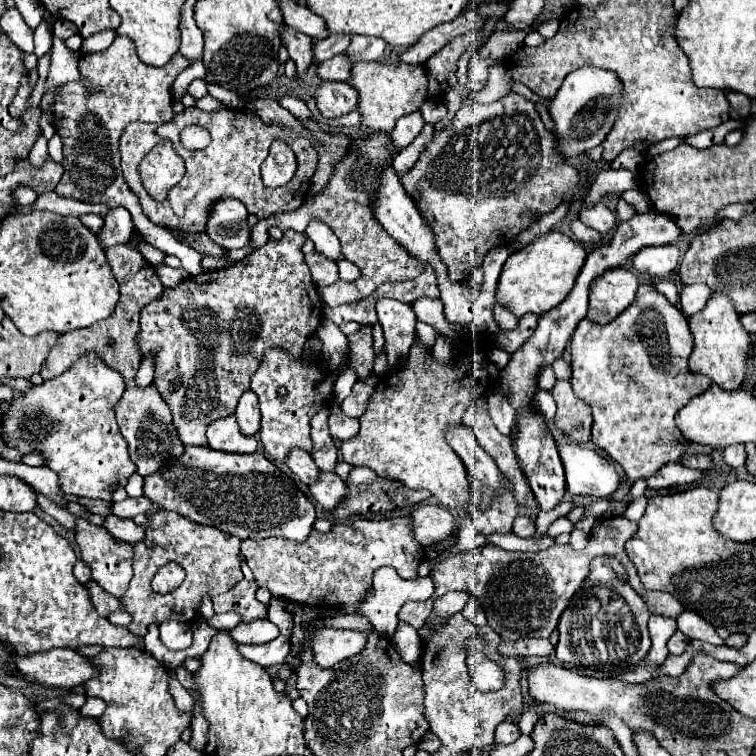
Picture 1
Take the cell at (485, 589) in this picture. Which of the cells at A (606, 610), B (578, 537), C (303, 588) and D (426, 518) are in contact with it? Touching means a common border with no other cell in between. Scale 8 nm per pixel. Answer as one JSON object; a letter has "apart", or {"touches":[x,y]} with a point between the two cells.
{"A":{"touches":[585,577]},"B":{"touches":[583,549]},"C":{"touches":[420,555]},"D":{"touches":[437,541]}}

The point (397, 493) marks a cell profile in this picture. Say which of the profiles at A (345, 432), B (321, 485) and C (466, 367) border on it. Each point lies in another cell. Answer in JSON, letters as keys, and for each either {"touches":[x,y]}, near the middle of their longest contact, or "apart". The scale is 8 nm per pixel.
{"A":"apart","B":{"touches":[343,497]},"C":{"touches":[395,480]}}

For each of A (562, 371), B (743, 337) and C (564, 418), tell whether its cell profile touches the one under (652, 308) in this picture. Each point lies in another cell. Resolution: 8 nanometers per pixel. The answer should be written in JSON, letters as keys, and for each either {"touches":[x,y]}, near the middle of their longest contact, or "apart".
{"A":{"touches":[571,371]},"B":{"touches":[689,355]},"C":{"touches":[587,404]}}

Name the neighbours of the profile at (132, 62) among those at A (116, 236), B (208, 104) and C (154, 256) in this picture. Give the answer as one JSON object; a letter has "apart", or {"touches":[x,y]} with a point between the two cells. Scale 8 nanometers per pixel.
{"A":{"touches":[129,214]},"B":"apart","C":{"touches":[154,246]}}

